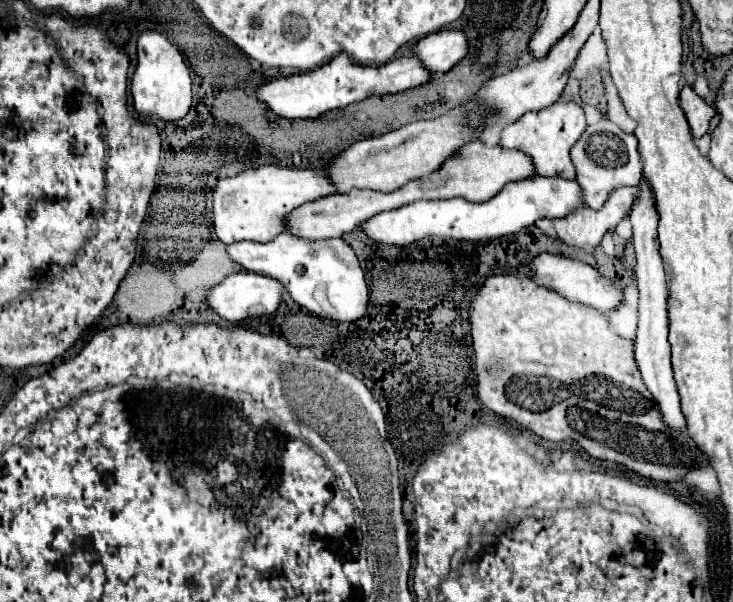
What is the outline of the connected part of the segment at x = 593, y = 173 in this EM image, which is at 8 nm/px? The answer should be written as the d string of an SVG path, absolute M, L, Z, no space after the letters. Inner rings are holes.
M602 118L598 124L592 124L584 130L580 140L570 150L572 164L576 168L576 182L582 188L582 198L586 206L598 210L608 194L620 186L638 186L642 166L640 166L640 154L638 154L638 142L636 136L630 136L622 132L614 122L608 118Z

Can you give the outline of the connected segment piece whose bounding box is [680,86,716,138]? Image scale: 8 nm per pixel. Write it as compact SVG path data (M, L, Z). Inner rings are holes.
M684 86L680 94L680 106L688 118L688 124L692 128L694 138L702 138L708 128L712 118L716 116L716 110L712 104L708 104L704 98L700 98L692 86Z

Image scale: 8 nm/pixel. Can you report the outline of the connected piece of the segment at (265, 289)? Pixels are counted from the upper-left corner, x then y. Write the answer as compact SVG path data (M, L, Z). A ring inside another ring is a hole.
M238 272L228 276L224 282L220 282L218 286L206 292L206 306L228 322L240 322L244 318L256 318L256 316L276 312L282 292L284 292L284 286L274 278L254 274L254 272Z

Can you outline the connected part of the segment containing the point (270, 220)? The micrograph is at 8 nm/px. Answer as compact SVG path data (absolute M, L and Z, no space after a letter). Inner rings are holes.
M260 166L244 170L232 178L224 178L214 188L214 234L224 244L238 240L268 242L284 232L284 216L304 202L334 194L334 186L326 178L324 168L288 168L288 166Z

